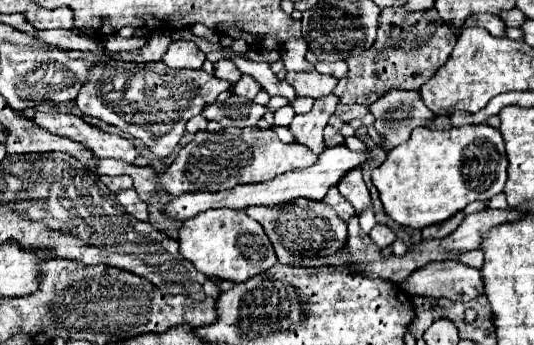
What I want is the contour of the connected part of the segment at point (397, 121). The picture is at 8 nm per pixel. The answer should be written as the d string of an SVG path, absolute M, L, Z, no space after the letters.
M394 89L382 95L374 105L370 105L370 113L376 117L376 129L384 135L384 151L392 149L386 145L400 145L410 137L414 127L426 125L434 113L422 103L418 91Z

